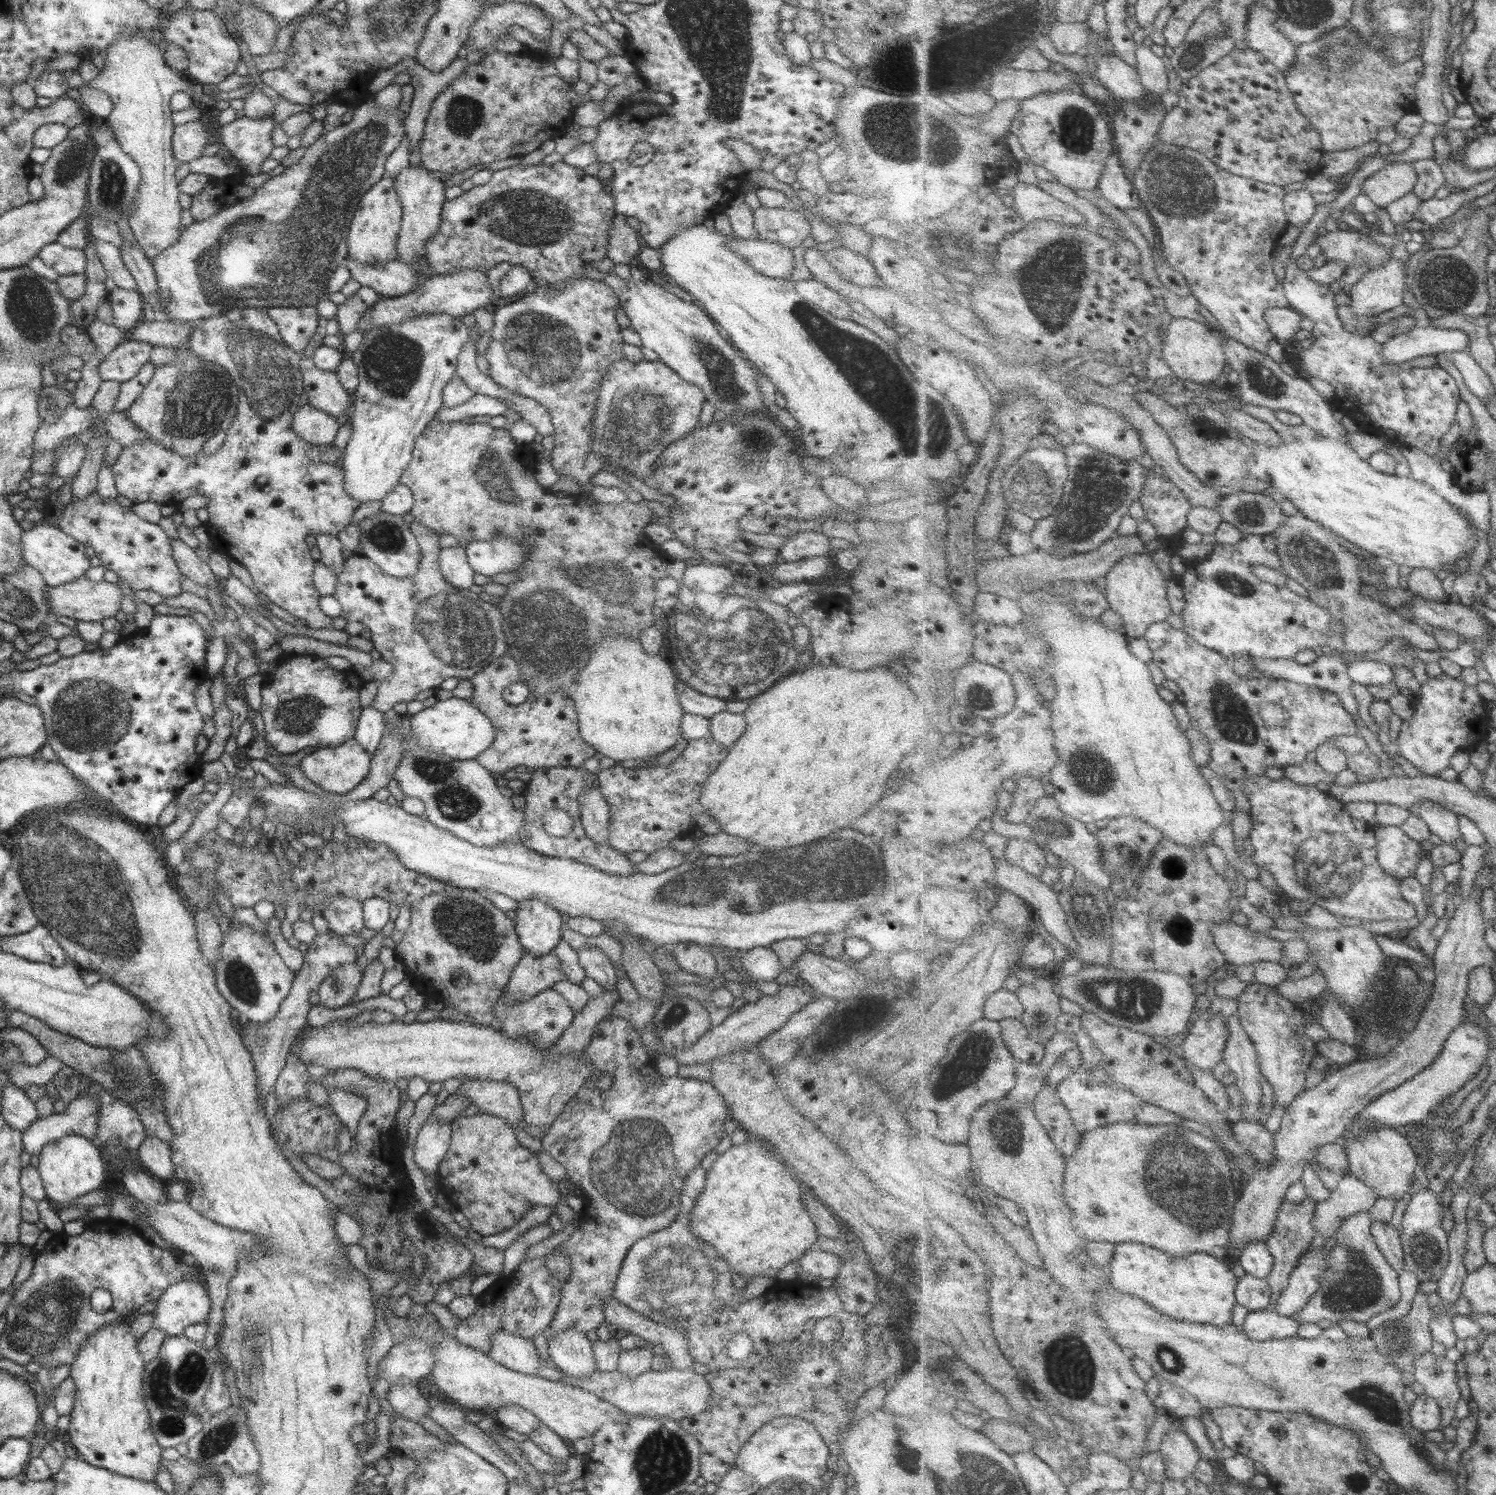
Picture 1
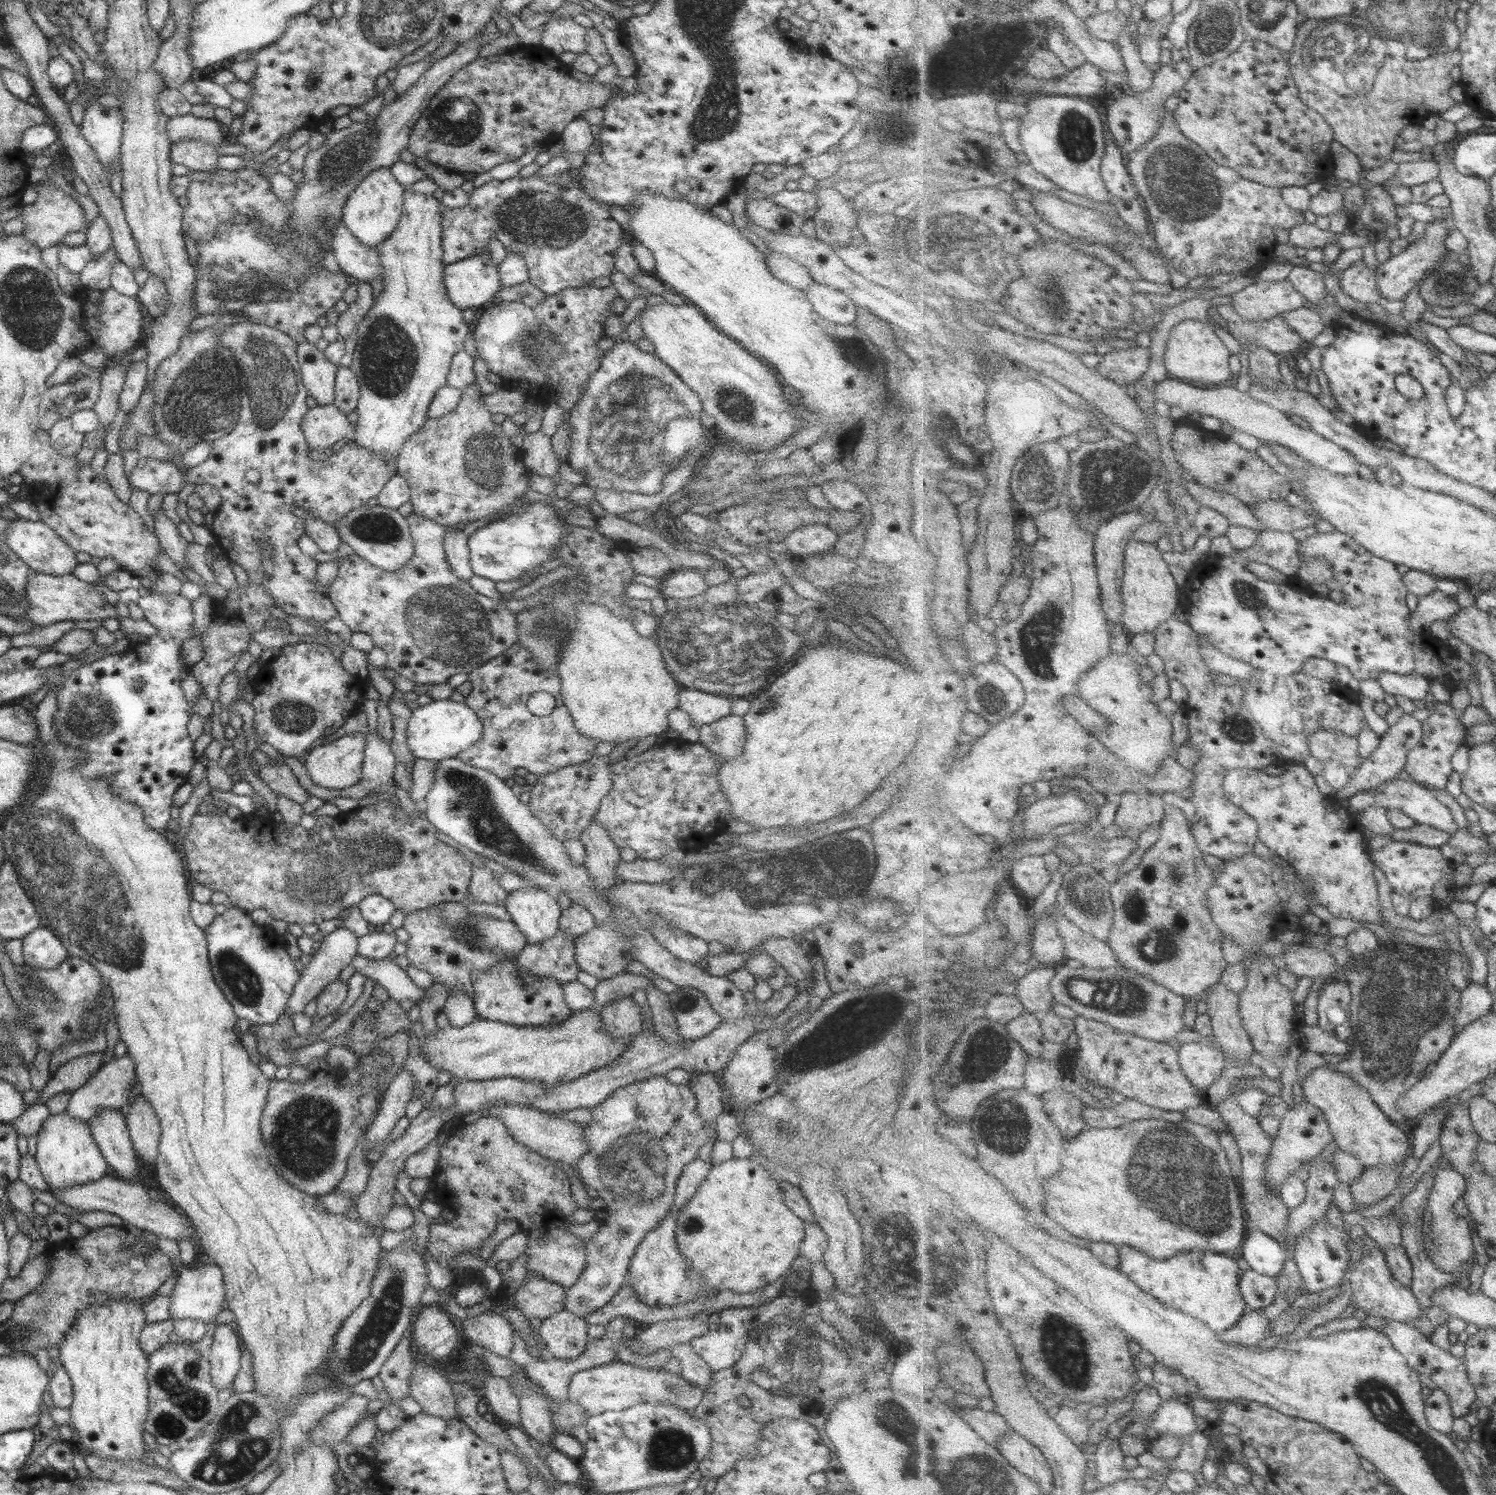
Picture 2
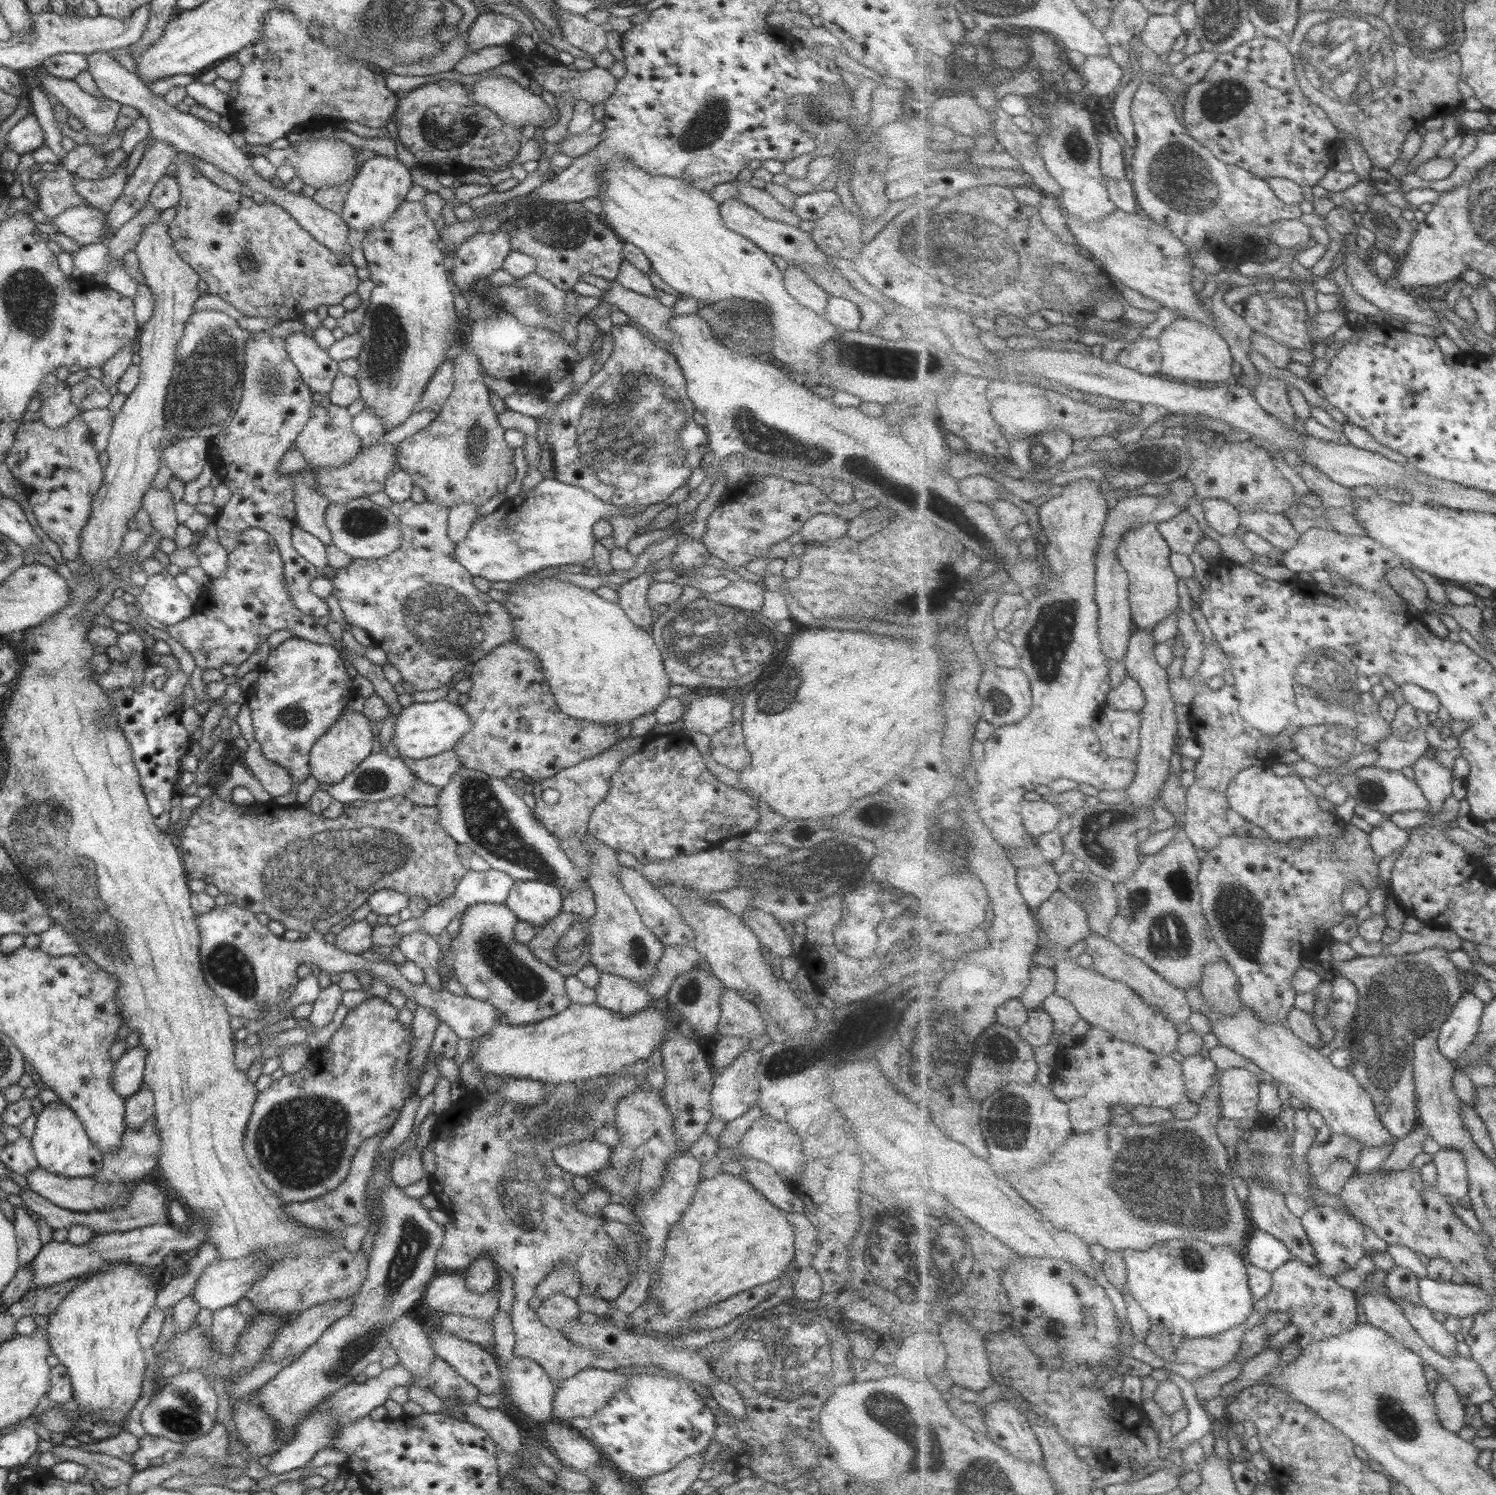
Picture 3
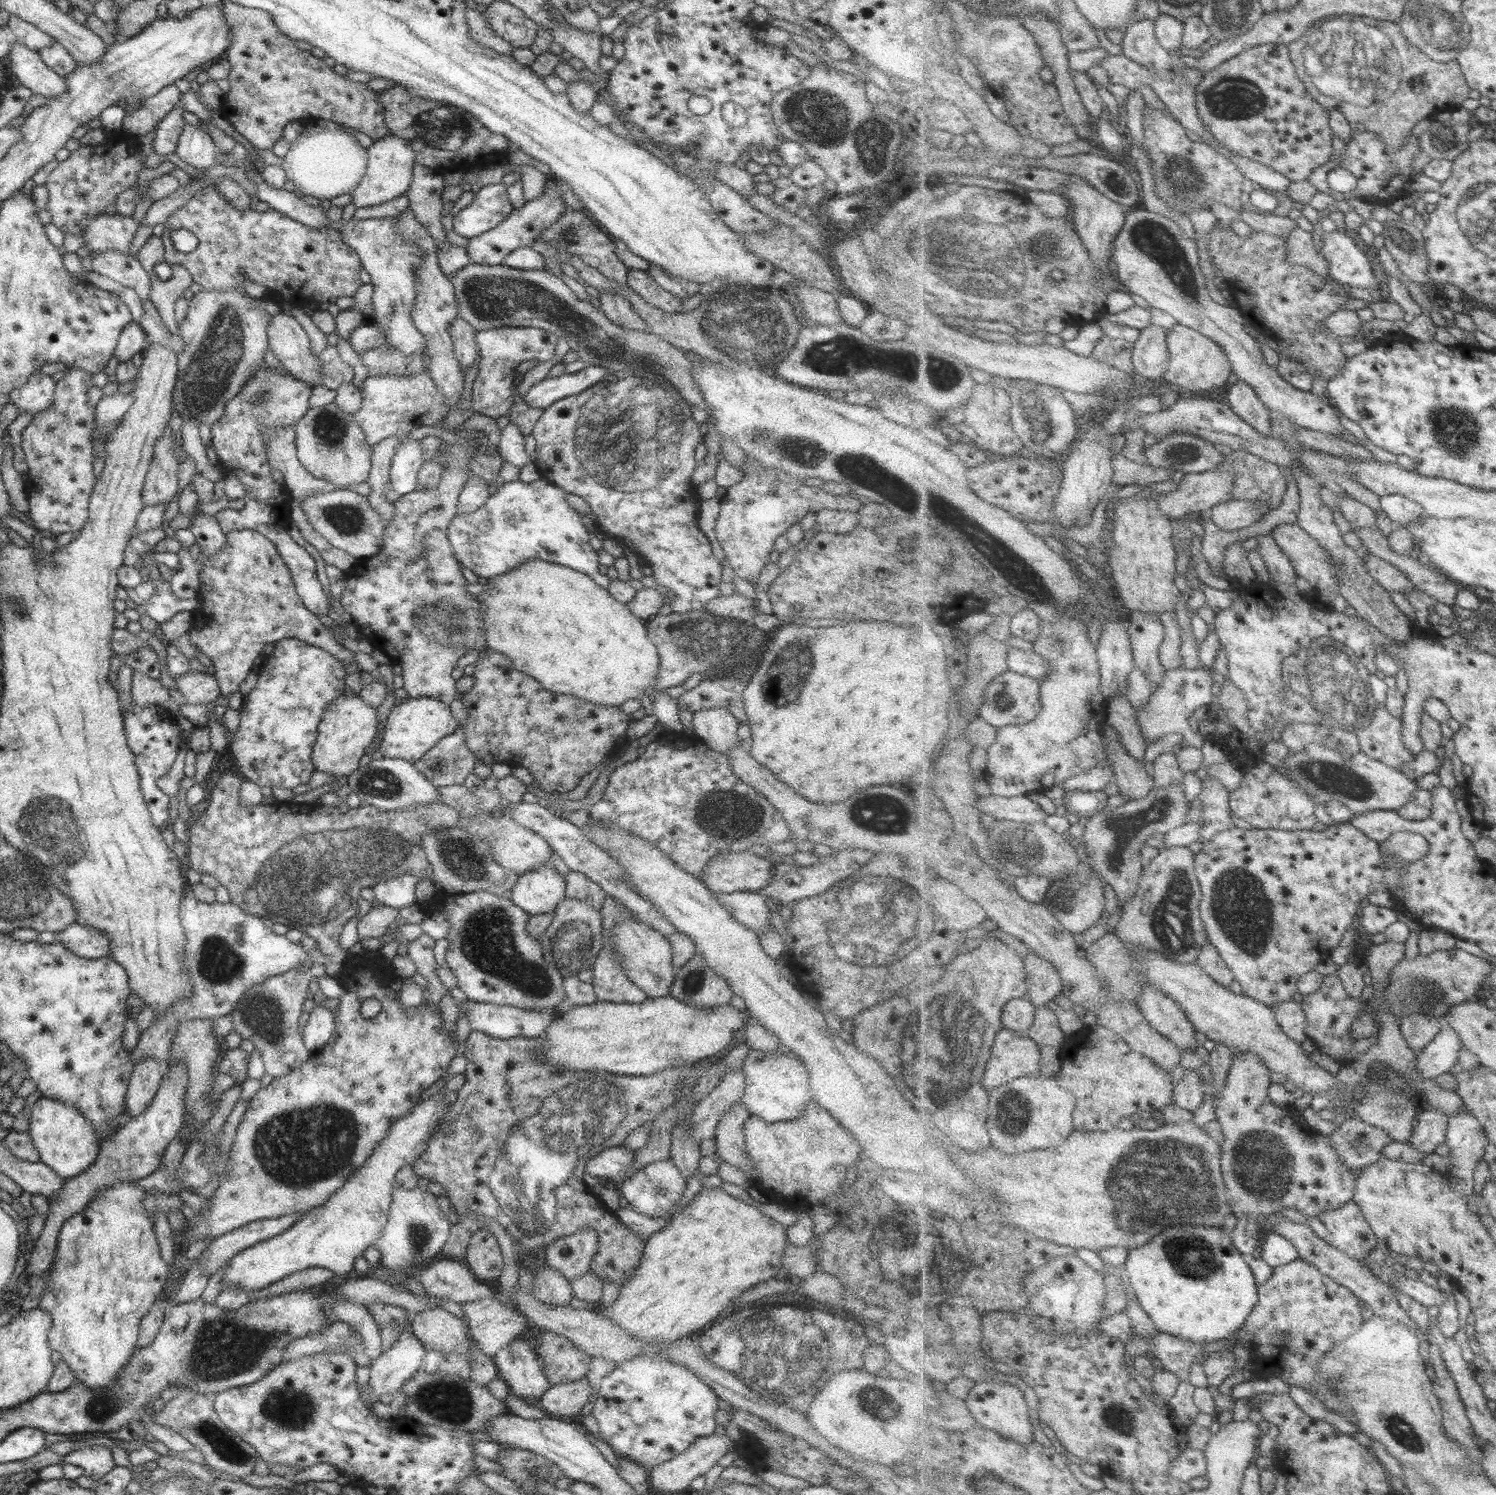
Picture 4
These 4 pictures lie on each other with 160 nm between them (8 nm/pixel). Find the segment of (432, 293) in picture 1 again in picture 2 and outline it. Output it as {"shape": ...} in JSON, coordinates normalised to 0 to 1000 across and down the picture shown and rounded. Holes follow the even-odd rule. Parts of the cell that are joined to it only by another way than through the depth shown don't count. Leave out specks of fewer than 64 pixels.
{"shape":[[[325,165],[316,171],[297,177],[296,189],[301,201],[307,207],[320,206],[329,202],[335,193],[334,180]]]}

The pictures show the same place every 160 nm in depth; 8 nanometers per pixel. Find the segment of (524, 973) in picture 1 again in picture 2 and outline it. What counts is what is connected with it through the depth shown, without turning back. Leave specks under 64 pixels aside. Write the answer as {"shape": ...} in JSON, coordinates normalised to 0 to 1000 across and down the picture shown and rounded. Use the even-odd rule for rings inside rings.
{"shape":[[[376,621],[371,626],[352,632],[346,639],[345,643],[349,649],[360,654],[370,654],[373,658],[386,656],[388,649],[385,643],[384,627],[378,625]]]}

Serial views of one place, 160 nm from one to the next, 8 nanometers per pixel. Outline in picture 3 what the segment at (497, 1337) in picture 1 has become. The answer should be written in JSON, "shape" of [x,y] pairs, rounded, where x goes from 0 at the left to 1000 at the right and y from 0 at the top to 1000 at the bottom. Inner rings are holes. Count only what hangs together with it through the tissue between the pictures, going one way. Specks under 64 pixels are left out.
{"shape":[[[295,850],[291,852],[285,859],[283,867],[285,868],[285,874],[288,876],[297,879],[307,880],[309,878],[318,882],[322,882],[330,887],[330,882],[331,881],[332,876],[334,875],[334,867],[332,866],[333,864],[334,863],[332,861],[323,865],[317,864],[311,860],[310,853]]]}

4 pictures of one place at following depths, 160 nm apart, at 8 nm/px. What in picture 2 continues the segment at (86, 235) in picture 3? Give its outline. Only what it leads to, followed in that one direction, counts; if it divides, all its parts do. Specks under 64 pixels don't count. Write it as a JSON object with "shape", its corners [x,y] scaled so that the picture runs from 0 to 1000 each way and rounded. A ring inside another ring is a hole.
{"shape":[[[41,108],[39,110],[36,109],[35,110],[37,110],[39,113],[32,116],[25,122],[25,132],[21,136],[15,138],[15,143],[11,144],[17,149],[15,158],[17,158],[17,161],[21,161],[27,167],[40,163],[41,159],[45,157],[53,156],[53,155],[57,156],[59,153],[59,151],[57,151],[58,144],[55,137],[42,127],[33,124],[33,119],[35,117],[41,116],[45,118],[44,114],[43,114],[43,110],[41,111]]]}

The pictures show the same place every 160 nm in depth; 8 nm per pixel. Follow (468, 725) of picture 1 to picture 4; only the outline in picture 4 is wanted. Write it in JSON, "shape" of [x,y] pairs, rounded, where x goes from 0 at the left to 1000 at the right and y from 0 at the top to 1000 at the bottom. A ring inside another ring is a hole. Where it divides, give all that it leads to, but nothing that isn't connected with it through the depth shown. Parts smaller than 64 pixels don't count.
{"shape":[[[286,466],[273,468],[263,473],[261,476],[253,500],[258,507],[279,510],[295,494],[302,491],[307,486],[303,480],[299,472]]]}

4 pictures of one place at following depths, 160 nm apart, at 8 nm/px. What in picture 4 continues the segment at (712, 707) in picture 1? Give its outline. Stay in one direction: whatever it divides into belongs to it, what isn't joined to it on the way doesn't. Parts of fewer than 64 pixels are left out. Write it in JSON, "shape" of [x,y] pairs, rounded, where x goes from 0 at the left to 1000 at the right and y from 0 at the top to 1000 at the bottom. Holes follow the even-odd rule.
{"shape":[[[472,474],[463,479],[463,491],[479,504],[487,504],[489,500],[498,498],[493,492],[493,482],[485,474]]]}

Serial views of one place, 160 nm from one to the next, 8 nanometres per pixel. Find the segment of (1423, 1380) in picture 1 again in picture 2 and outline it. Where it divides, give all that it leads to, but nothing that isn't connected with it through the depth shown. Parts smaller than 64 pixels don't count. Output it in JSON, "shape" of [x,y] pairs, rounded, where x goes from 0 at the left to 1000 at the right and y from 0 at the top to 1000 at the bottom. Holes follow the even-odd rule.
{"shape":[[[928,882],[926,884],[924,891],[926,892],[929,896],[931,896],[932,901],[937,904],[949,919],[956,920],[961,926],[961,928],[965,929],[965,931],[969,934],[969,938],[972,943],[972,948],[979,948],[983,946],[985,938],[989,938],[987,929],[985,927],[985,924],[982,920],[982,912],[978,908],[972,907],[971,904],[959,899],[956,895],[948,888],[941,885]]]}

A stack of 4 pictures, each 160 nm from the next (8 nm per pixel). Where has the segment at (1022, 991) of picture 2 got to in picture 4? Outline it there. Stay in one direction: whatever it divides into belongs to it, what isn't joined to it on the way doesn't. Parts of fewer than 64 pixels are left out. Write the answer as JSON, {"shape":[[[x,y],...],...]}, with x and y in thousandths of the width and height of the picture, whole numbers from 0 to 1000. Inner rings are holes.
{"shape":[[[689,636],[686,640],[686,645],[689,653],[687,668],[693,674],[697,674],[703,669],[706,670],[709,665],[711,665],[712,656],[703,642]]]}

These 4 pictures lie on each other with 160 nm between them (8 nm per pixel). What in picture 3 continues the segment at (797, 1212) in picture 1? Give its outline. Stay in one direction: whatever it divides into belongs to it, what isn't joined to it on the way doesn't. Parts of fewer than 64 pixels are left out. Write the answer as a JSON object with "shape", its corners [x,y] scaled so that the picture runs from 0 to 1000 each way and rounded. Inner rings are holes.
{"shape":[[[495,784],[479,785],[478,787],[468,790],[464,802],[462,803],[461,807],[457,811],[456,815],[449,819],[447,827],[445,828],[445,841],[442,841],[441,847],[441,856],[436,860],[434,860],[432,869],[428,871],[427,874],[425,874],[420,880],[419,887],[421,889],[424,889],[426,891],[431,890],[437,890],[443,894],[445,893],[453,892],[456,888],[461,886],[462,882],[465,882],[465,879],[467,879],[469,876],[476,874],[480,871],[483,871],[497,863],[509,860],[511,858],[521,856],[523,852],[526,850],[526,847],[531,841],[531,824],[529,820],[527,818],[525,814],[525,811],[516,806],[511,801],[506,796],[499,791]]]}

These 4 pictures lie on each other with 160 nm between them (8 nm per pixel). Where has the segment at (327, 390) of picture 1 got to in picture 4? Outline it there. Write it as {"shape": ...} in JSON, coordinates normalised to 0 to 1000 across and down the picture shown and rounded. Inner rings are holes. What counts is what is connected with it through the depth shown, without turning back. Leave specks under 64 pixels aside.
{"shape":[[[190,208],[182,211],[178,227],[180,233],[194,251],[209,259],[215,257],[213,239],[207,235],[206,224],[197,212]]]}

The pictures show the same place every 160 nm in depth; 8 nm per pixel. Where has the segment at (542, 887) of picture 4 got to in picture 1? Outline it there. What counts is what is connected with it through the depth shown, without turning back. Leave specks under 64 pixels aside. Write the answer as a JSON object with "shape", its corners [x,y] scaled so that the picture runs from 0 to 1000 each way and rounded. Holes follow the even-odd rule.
{"shape":[[[353,601],[348,603],[344,609],[345,624],[350,637],[365,639],[376,629],[376,614],[372,608],[362,603]]]}

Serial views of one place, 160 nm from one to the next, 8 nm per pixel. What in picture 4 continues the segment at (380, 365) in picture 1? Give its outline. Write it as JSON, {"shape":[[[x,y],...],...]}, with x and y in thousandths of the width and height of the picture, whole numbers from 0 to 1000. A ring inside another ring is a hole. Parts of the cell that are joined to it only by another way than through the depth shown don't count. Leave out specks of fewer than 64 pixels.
{"shape":[[[235,145],[227,155],[229,161],[237,167],[241,178],[248,185],[251,209],[247,216],[258,224],[257,229],[259,232],[267,233],[271,237],[284,236],[285,227],[275,214],[275,207],[278,199],[276,183],[281,176],[283,167],[266,157],[264,145],[244,147]]]}

